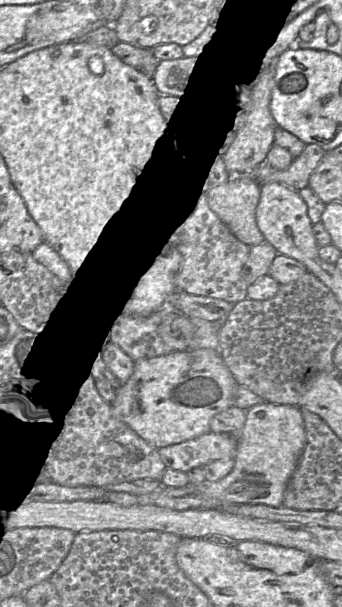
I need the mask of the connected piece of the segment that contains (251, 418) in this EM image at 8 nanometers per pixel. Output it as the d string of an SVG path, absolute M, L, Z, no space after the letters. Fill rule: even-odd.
M261 402L245 412L245 425L238 435L232 470L224 478L210 482L210 489L198 491L224 503L283 506L288 482L306 444L306 432L300 408Z

